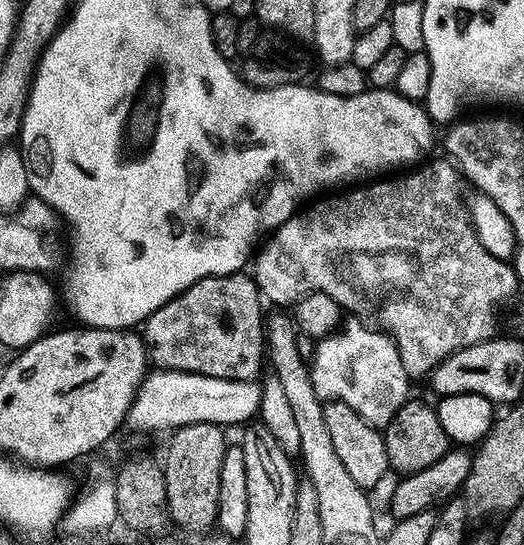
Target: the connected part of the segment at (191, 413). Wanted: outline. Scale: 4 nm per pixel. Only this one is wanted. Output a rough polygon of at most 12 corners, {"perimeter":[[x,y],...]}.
{"perimeter":[[151,370],[126,427],[246,425],[255,380]]}

